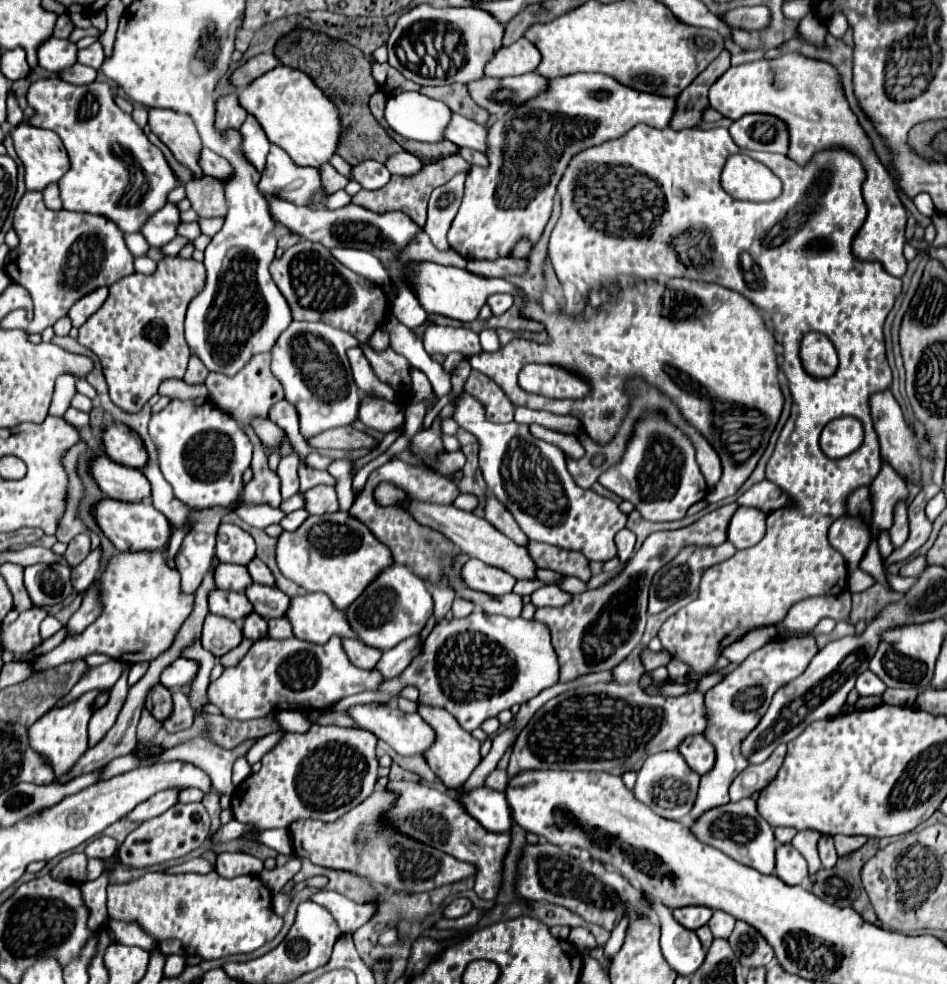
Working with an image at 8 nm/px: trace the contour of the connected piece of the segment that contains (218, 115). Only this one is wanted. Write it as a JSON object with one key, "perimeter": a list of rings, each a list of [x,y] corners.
{"perimeter":[[[235,93],[221,97],[215,105],[215,127],[221,133],[227,129],[239,129],[241,123],[245,121],[245,117],[247,117],[247,113],[243,111],[243,107],[239,107]]]}

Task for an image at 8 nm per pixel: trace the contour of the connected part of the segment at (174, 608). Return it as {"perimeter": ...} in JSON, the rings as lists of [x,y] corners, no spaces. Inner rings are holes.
{"perimeter":[[[117,551],[99,577],[99,599],[103,599],[103,611],[97,621],[91,623],[83,635],[65,639],[53,651],[35,659],[31,665],[33,671],[39,673],[67,661],[83,659],[91,653],[103,653],[129,664],[157,659],[173,645],[177,631],[193,613],[195,595],[183,593],[179,581],[179,571],[165,563],[161,551]],[[149,599],[155,599],[155,607],[151,607]]]}

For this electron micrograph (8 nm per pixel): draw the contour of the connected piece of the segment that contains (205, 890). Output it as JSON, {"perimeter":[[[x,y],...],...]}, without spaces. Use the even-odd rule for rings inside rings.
{"perimeter":[[[215,871],[207,875],[185,873],[185,875],[165,875],[165,873],[145,873],[129,883],[115,883],[107,887],[107,909],[111,919],[137,921],[147,933],[163,939],[179,939],[187,955],[199,955],[201,959],[219,959],[237,953],[251,953],[271,941],[283,927],[283,919],[273,911],[273,895],[263,885],[259,877],[245,875],[234,879],[219,877]]]}

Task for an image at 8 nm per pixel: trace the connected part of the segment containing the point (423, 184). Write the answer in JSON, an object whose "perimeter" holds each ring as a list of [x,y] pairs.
{"perimeter":[[[449,155],[449,157],[443,157],[435,163],[429,163],[429,165],[423,165],[423,169],[415,175],[409,175],[409,177],[403,177],[403,175],[391,175],[391,181],[377,189],[377,191],[365,191],[361,189],[357,195],[353,195],[351,203],[355,205],[361,205],[369,211],[375,211],[375,213],[387,213],[387,211],[403,211],[405,215],[409,215],[419,227],[425,225],[425,219],[427,219],[427,201],[429,201],[429,195],[435,187],[447,183],[453,175],[457,175],[459,171],[469,171],[469,163],[463,159],[463,157],[457,157],[457,155]]]}

